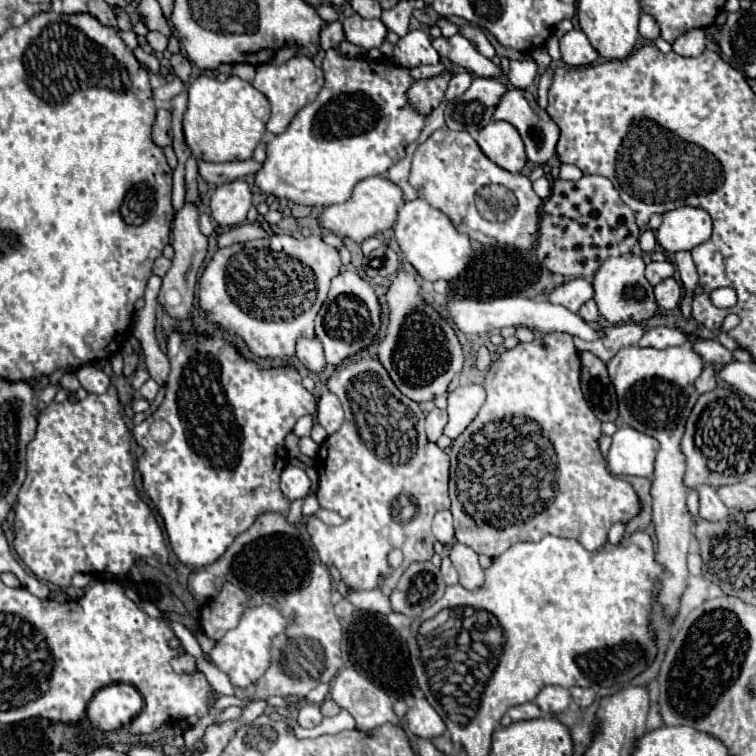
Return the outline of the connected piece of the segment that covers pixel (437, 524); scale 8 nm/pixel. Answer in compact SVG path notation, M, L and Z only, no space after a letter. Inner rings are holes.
M442 510L442 512L438 512L434 516L432 532L434 532L434 536L442 544L448 544L448 542L454 540L454 526L452 526L452 514L450 514L450 510Z

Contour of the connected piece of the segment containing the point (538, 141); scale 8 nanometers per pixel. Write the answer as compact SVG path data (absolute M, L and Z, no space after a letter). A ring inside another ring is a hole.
M512 88L508 90L496 112L494 112L494 118L496 120L506 120L510 122L522 136L522 142L526 146L526 156L530 162L536 162L536 164L546 164L554 154L556 154L556 142L560 138L560 128L556 126L556 122L552 122L550 114L546 110L542 110L534 100L532 96L526 98L526 90L518 90L518 88Z

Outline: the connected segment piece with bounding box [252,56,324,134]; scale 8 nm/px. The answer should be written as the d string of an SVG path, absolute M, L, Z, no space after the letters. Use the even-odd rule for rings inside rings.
M294 56L286 64L262 64L256 68L256 76L252 80L252 86L260 90L272 104L272 116L268 120L268 132L272 134L282 134L290 120L296 116L300 108L304 108L308 102L316 98L324 84L324 74L322 68L318 68L310 58L306 56Z

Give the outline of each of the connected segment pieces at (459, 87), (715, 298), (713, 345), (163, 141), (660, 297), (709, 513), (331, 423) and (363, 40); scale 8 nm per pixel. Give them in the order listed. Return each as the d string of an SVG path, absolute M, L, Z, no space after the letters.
M462 72L462 74L456 74L456 76L450 80L450 84L448 84L446 100L452 100L452 98L456 98L456 96L464 94L464 92L468 90L468 86L472 84L472 80L474 80L474 76L472 76L470 72Z
M724 287L711 292L710 298L718 308L730 308L737 303L737 295L732 288Z
M694 340L692 348L710 364L716 366L724 366L728 362L734 362L734 356L728 348L724 348L720 342L716 340Z
M158 110L156 122L154 122L154 128L152 128L152 138L154 138L154 142L156 142L160 148L172 144L170 120L172 120L172 116L170 116L168 110Z
M666 278L654 288L654 296L660 308L676 308L682 298L682 288L674 278Z
M698 486L696 492L700 496L700 518L716 522L730 514L730 510L724 506L724 502L720 502L720 498L712 486Z
M324 392L318 400L318 422L328 432L334 434L344 424L344 410L340 406L340 400L332 392Z
M356 14L344 18L344 34L348 42L368 50L368 48L378 48L386 40L388 28L382 20L366 20Z

